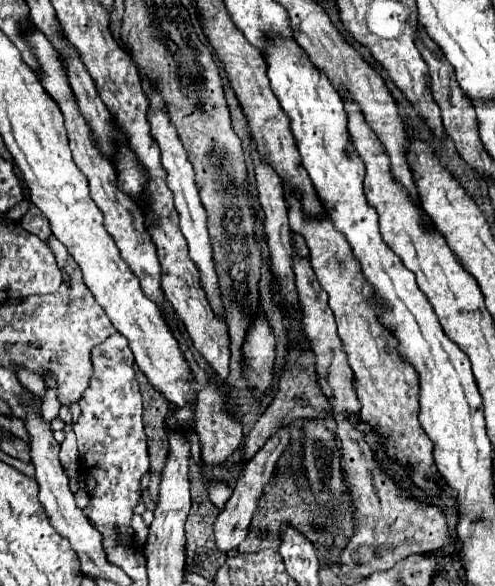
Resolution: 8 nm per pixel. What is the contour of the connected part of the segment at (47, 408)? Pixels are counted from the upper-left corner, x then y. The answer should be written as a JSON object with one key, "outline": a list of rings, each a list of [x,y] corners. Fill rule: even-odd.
{"outline":[[[45,379],[45,381],[47,381],[47,385],[49,385],[49,389],[47,389],[45,397],[43,397],[41,415],[43,415],[45,423],[51,423],[51,421],[57,417],[61,403],[57,401],[57,395],[55,395],[55,381],[53,381],[53,379]]]}

